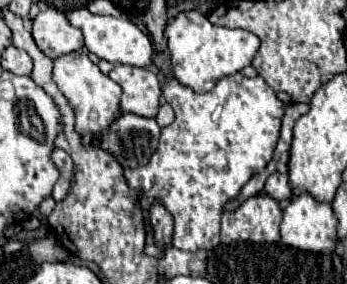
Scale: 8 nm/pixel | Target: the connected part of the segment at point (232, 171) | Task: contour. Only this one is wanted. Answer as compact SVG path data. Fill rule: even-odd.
M151 65L151 69L161 79L165 101L176 111L175 121L169 127L161 129L157 151L151 155L151 161L147 165L139 165L135 169L125 167L127 185L143 193L143 197L135 203L139 209L149 211L149 207L159 201L173 215L173 247L183 251L213 249L220 244L221 209L225 203L233 201L243 185L255 173L263 171L271 159L275 143L279 139L285 105L261 77L249 79L241 73L235 73L219 80L212 91L198 94L181 85L175 78L163 78L155 65Z

